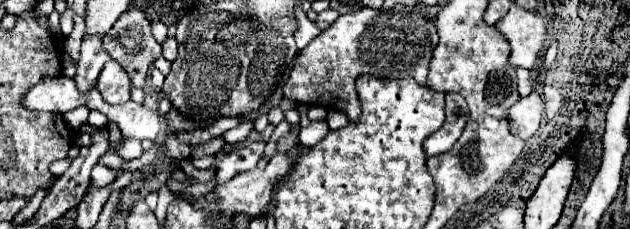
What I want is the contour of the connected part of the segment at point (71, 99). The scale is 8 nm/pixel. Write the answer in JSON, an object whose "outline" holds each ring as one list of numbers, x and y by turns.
{"outline":[[44,78,36,86,32,86,24,98,22,106,26,110,46,110,46,112,70,112,82,106,86,100,78,96,78,88,74,88,72,78]]}

